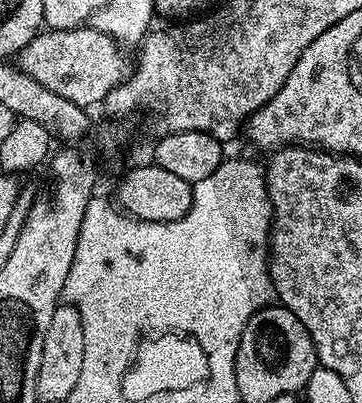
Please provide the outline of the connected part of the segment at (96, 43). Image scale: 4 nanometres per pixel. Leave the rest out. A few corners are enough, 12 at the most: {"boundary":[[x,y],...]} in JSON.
{"boundary":[[94,26],[41,30],[17,67],[88,110],[129,72]]}

